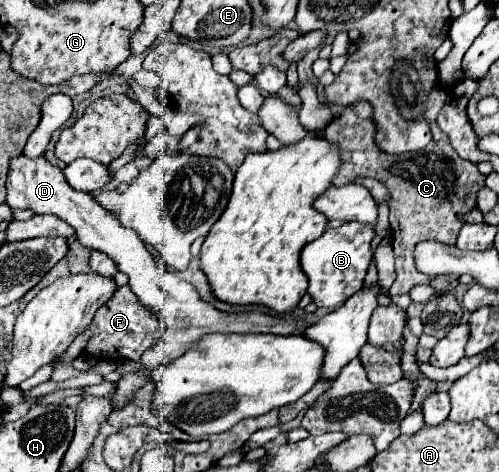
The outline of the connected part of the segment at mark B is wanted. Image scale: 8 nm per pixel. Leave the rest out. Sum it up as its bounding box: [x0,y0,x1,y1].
[301,221,375,307]

